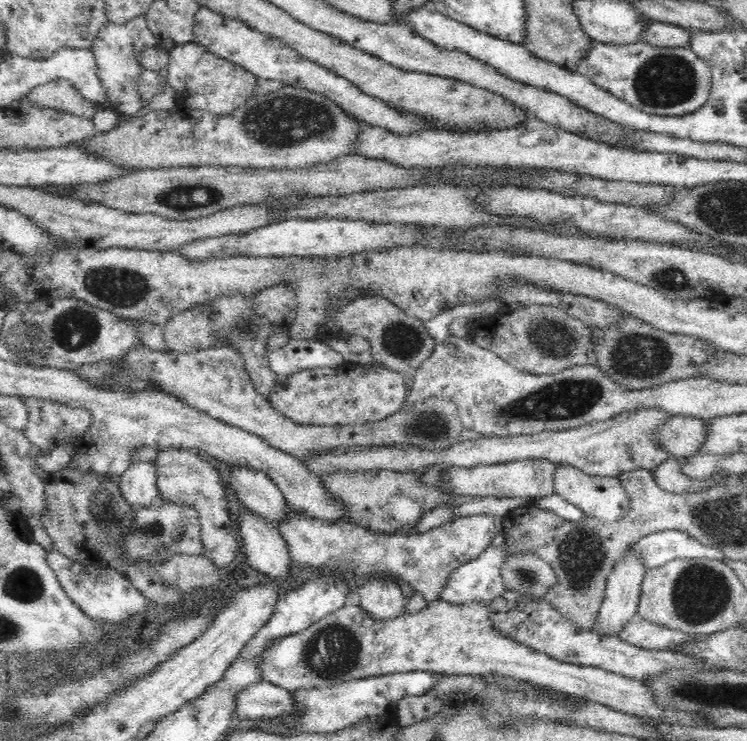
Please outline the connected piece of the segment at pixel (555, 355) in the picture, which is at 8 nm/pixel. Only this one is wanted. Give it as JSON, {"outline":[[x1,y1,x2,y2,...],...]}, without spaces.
{"outline":[[500,301,496,316,477,320,472,326,476,345,492,350,504,362,518,371,536,375,557,374,576,366,597,365,589,326,554,306,522,307,512,311]]}

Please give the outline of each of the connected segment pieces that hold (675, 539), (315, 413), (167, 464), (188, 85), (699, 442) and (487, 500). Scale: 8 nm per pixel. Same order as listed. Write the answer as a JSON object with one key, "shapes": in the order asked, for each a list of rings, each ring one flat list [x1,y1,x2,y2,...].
{"shapes":[[[674,529,643,536,630,547,633,547,635,552,639,552,639,557,643,558,643,563,648,569,654,568,654,566,662,566,662,564,666,564,666,562,670,562,670,560,674,558,710,558,712,560,727,560,724,551,722,551,720,547,706,546,704,543,692,539,688,533]],[[350,362,340,364,336,368,320,367,311,370,302,370,298,374,292,374,281,378,280,386,272,391,269,396,270,404,294,422,303,424,360,424,384,420,391,414,401,410,403,402,407,399,405,377,400,372,376,366,356,364,350,368]],[[188,449,160,450,155,460,159,496,168,502,183,502,199,512,204,553,219,567,227,567,237,553,236,534,230,527,227,493,219,471,203,454,192,454]],[[197,42,176,46,169,51,167,78,186,107,208,110,217,115,230,114,252,98,258,79,245,68,212,54]],[[674,415,670,417,658,430,658,439,666,447,670,455,676,457,692,457,700,454,704,444,708,442,709,420,712,418,696,418,695,416]],[[512,496,508,497,478,497,472,499,455,508,455,518,466,518,472,514,497,514,504,516,509,510,518,508,522,505,532,504,533,500,530,496]]]}

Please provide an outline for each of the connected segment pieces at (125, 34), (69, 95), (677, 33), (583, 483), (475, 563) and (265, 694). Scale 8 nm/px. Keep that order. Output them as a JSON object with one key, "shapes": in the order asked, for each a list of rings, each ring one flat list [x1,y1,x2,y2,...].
{"shapes":[[[145,15,136,17,126,24,105,24,93,42,92,51,98,63,100,80,108,93,110,99,110,109,122,111,124,114,135,114,141,110,142,101,136,91,136,80,140,76,143,68,136,61,136,54,157,46,156,37,148,28]],[[58,78,48,84,33,88,29,100,38,106,56,108,76,116,91,118,98,106,82,96,82,93,69,81]],[[650,21,642,32,642,41,659,47,688,47,690,30,665,22]],[[558,464,554,472,554,492,567,502,575,504,580,515,593,516,598,520,612,522,624,518,630,508,630,496,622,488,621,480,616,476,588,476,568,464]],[[490,545,482,554,479,554,470,562,465,562,458,568,454,568,448,574,448,581,442,588,439,599,451,605,469,605,470,603,492,604,495,598,498,598,506,591,502,575,500,575,500,566,502,566,504,560,506,560,506,550]],[[258,680,240,688,234,696,232,719,258,720,258,718,278,718,283,720,292,712,290,691,272,683]]]}

